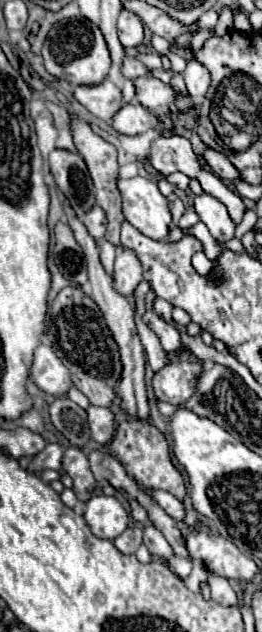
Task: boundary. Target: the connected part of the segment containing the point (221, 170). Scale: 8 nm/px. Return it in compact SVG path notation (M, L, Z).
M208 148L208 150L204 152L204 158L206 158L208 166L212 168L212 172L214 172L218 178L222 178L222 180L236 180L236 178L240 178L240 172L234 168L234 164L232 164L224 154Z

